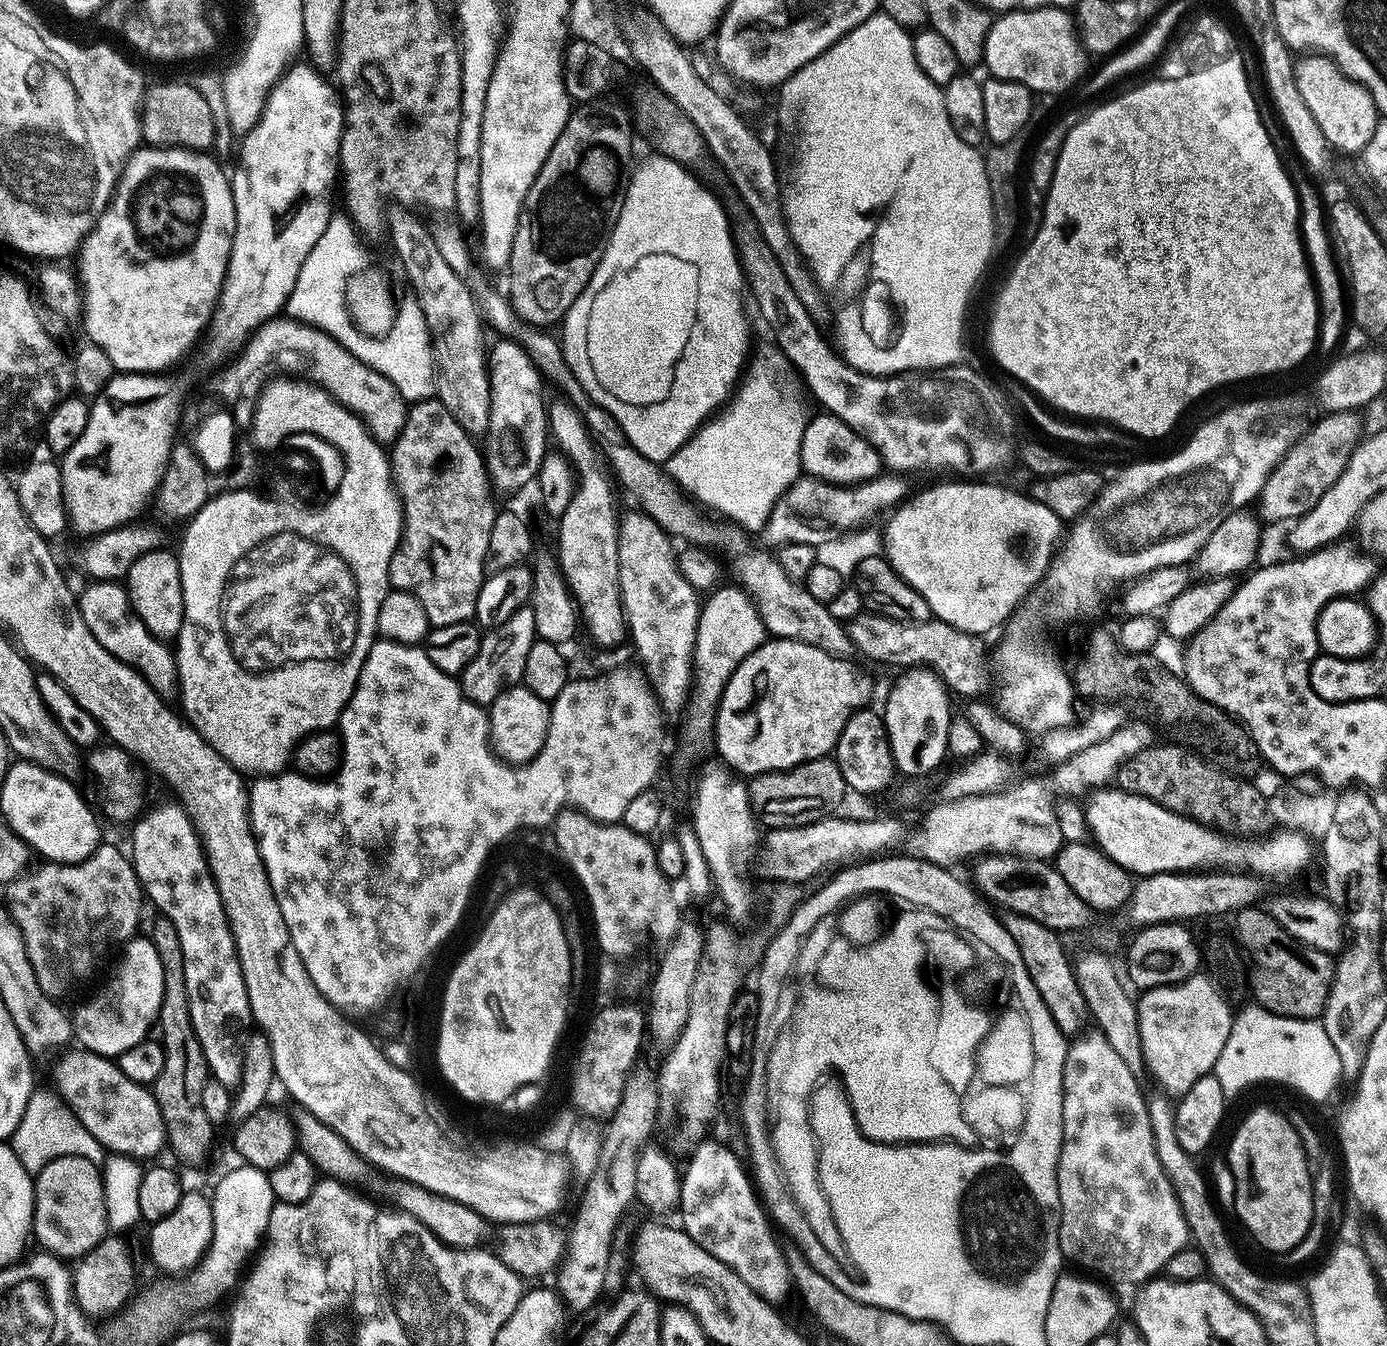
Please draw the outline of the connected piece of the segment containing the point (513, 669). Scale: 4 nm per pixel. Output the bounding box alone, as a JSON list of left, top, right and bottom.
[458,606,537,706]

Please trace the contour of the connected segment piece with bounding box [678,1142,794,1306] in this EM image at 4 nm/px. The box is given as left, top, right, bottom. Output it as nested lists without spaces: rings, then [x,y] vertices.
[[[705,1142],[698,1147],[688,1157],[688,1169],[683,1169],[680,1177],[680,1202],[678,1205],[679,1223],[684,1232],[702,1246],[718,1262],[730,1266],[750,1290],[754,1290],[759,1296],[768,1301],[773,1306],[780,1306],[780,1303],[788,1296],[788,1291],[792,1292],[794,1283],[792,1280],[792,1271],[788,1269],[788,1257],[785,1249],[780,1249],[780,1244],[776,1241],[773,1225],[770,1223],[768,1213],[765,1212],[764,1205],[761,1204],[760,1197],[746,1171],[742,1160],[735,1156],[728,1149],[724,1142],[711,1144]]]

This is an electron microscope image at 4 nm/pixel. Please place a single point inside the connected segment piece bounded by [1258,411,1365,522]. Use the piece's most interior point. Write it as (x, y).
(1316, 460)

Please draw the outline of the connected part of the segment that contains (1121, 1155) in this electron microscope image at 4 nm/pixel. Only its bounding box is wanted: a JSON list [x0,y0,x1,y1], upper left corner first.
[1056,1030,1190,1286]

